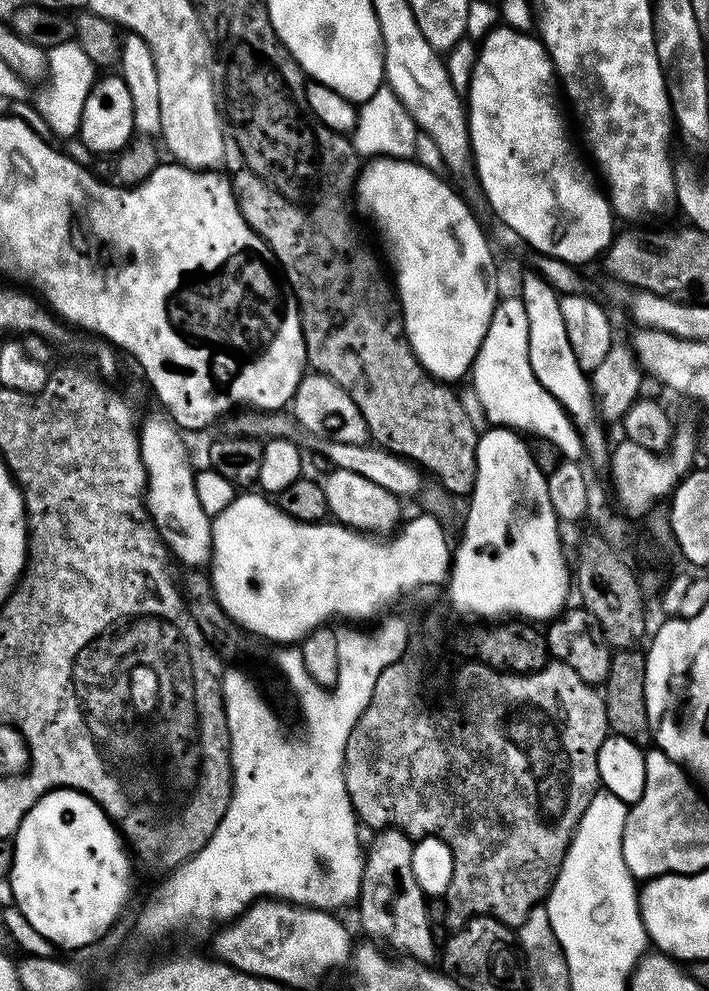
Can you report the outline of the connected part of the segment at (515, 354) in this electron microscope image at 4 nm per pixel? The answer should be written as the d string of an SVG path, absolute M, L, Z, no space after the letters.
M514 298L514 300L501 299L499 303L497 303L494 314L492 315L492 321L490 322L488 329L484 331L484 340L480 344L480 349L478 350L478 354L476 355L476 362L470 369L470 381L471 380L473 386L476 387L476 396L478 399L480 399L480 404L482 407L484 407L485 414L488 415L490 419L492 419L491 423L493 425L503 426L506 428L511 428L513 430L519 430L521 433L524 434L529 434L528 432L532 432L531 435L533 437L541 436L542 438L546 438L550 442L554 442L554 446L558 446L561 457L567 458L569 460L579 461L581 457L585 455L580 433L577 427L572 423L571 416L566 413L563 405L561 405L559 401L552 397L547 392L547 390L545 390L539 384L538 379L531 372L530 358L528 357L528 322L526 310L524 309L524 303L520 298Z

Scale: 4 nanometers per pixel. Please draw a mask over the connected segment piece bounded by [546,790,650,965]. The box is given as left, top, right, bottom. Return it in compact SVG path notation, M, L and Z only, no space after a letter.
M607 790L597 791L582 814L578 827L572 834L572 841L568 843L567 855L561 863L559 872L556 873L554 891L547 897L546 907L559 944L568 943L570 946L570 940L576 938L576 946L582 950L586 946L592 948L592 944L606 944L612 950L612 946L616 946L618 942L620 958L625 964L633 965L649 947L650 941L640 917L637 881L628 873L628 867L622 858L622 834L628 810L629 805L623 804L614 793Z

